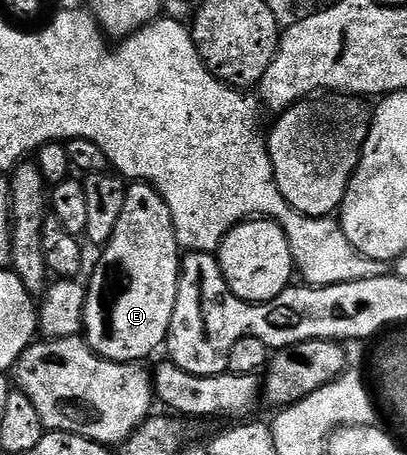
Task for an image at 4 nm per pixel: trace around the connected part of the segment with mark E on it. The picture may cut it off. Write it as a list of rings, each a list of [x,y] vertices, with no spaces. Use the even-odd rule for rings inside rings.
[[[146,183],[128,184],[121,219],[117,219],[117,227],[113,227],[113,235],[107,240],[102,253],[103,258],[91,277],[91,285],[86,286],[82,336],[90,349],[106,361],[146,362],[146,357],[153,356],[158,349],[160,352],[167,340],[169,323],[173,323],[173,307],[177,307],[181,268],[181,250],[175,238],[173,215],[165,199],[161,199],[153,186]]]

